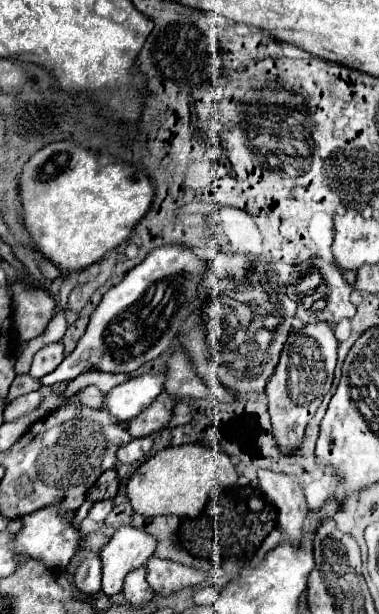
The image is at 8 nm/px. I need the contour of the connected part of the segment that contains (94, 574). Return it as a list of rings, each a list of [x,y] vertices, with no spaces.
[[[90,553],[86,555],[86,559],[82,559],[82,563],[78,565],[78,569],[74,571],[74,583],[78,587],[78,591],[86,593],[86,595],[94,595],[100,591],[100,555],[98,553]]]

